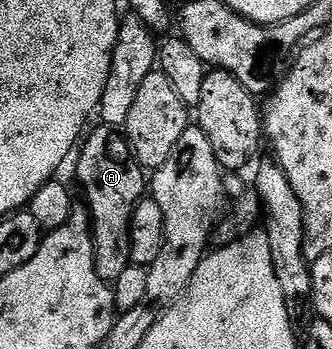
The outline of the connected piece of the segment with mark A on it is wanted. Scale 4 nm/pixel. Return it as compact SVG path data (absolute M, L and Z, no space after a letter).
M98 125L98 128L92 131L85 136L77 152L78 183L86 194L84 203L90 213L90 226L94 233L96 273L100 273L100 277L104 280L113 281L120 277L120 273L124 273L126 267L131 266L130 218L138 203L147 194L148 175L130 152L130 144L126 142L125 134L121 130Z

